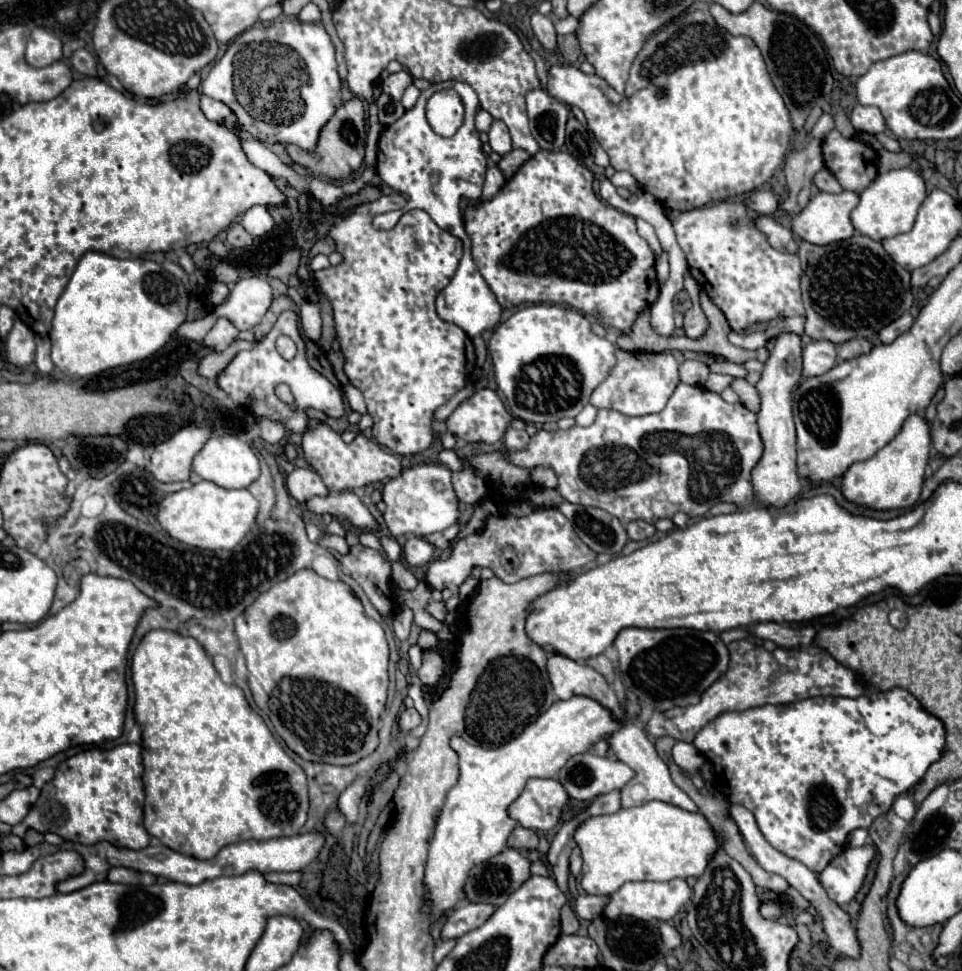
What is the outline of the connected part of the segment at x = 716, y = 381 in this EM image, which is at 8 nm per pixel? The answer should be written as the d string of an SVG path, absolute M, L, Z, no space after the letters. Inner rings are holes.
M710 372L708 380L706 380L706 388L712 390L712 392L722 394L722 390L724 390L726 386L730 386L730 382L732 382L732 376L724 376L724 374L714 374L714 372Z

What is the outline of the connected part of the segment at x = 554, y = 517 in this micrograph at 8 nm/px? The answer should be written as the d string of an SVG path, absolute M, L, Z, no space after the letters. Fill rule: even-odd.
M536 508L526 516L488 516L486 526L482 532L470 534L458 540L452 546L452 554L446 560L436 560L428 566L426 582L438 590L452 590L456 592L462 582L472 574L472 568L490 568L494 576L502 582L518 582L536 574L570 574L584 570L590 562L594 562L598 554L588 550L584 542L580 542L578 534L574 532L568 518L558 508ZM498 562L504 572L498 572Z

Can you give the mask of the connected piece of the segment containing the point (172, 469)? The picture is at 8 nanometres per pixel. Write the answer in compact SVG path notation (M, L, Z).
M188 426L178 430L170 440L156 446L152 454L150 472L158 482L182 482L190 478L194 456L210 438L212 426Z

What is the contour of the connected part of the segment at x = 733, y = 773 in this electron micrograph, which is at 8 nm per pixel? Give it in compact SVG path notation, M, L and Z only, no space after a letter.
M892 688L892 690L866 690L860 698L836 698L836 696L820 696L820 698L806 698L800 702L792 702L792 704L784 704L784 706L758 706L758 708L748 708L744 712L724 712L720 714L716 720L712 720L708 726L704 726L696 738L694 738L694 746L712 762L714 772L718 776L718 784L720 784L720 792L732 802L732 804L742 804L746 806L752 814L756 810L756 822L760 826L760 832L764 834L764 838L782 854L786 854L788 858L796 858L798 862L802 862L804 866L808 866L814 874L820 874L820 870L824 870L824 866L828 866L828 862L840 854L840 850L844 850L846 846L846 838L852 830L856 828L870 828L872 820L878 818L880 814L888 812L894 798L906 790L910 790L924 774L926 770L938 762L942 758L942 750L946 746L946 728L942 724L940 718L936 718L934 714L926 712L924 706L918 702L916 696L912 696L908 690L904 688Z

